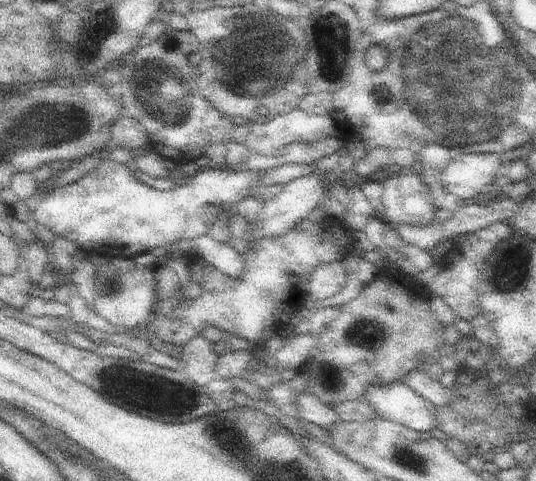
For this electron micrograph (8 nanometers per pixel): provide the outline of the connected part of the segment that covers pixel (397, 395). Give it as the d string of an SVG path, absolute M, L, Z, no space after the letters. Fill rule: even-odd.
M405 382L389 386L369 386L364 401L377 410L377 414L416 431L433 430L438 409L426 398L417 394Z

